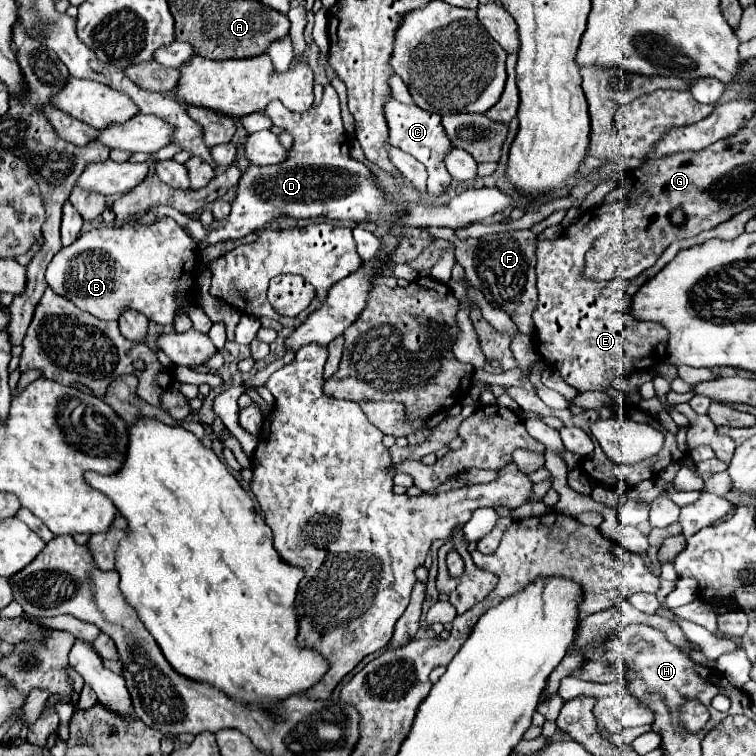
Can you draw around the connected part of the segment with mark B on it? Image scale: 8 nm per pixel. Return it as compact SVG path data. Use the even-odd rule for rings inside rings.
M170 217L148 227L128 221L122 227L92 229L70 247L62 247L48 265L46 281L54 293L70 299L78 309L102 321L118 321L126 309L134 309L154 323L170 325L174 311L180 307L174 293L180 293L184 299L182 307L190 315L194 329L208 333L212 321L200 307L188 301L188 289L194 285L190 271L196 267L196 249L198 245L192 237ZM70 275L72 281L68 281Z

